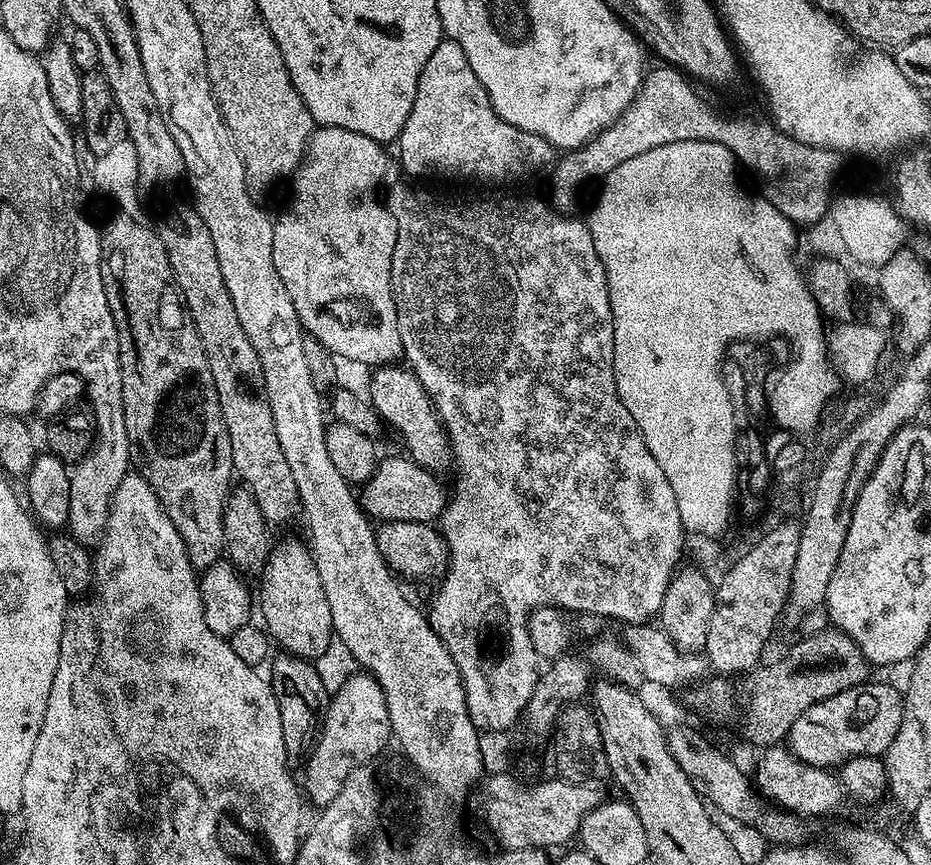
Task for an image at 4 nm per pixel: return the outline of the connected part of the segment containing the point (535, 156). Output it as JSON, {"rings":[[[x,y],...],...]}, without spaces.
{"rings":[[[447,38],[441,39],[426,66],[422,66],[414,106],[410,110],[410,118],[406,118],[406,126],[402,126],[400,131],[399,144],[400,164],[412,176],[453,176],[456,180],[477,180],[480,184],[504,184],[507,180],[520,180],[539,168],[547,169],[554,160],[553,146],[546,142],[546,138],[523,132],[518,126],[510,126],[510,122],[498,115],[482,82],[478,82],[478,74],[470,70],[470,62],[466,62],[462,46],[458,46],[456,40]]]}

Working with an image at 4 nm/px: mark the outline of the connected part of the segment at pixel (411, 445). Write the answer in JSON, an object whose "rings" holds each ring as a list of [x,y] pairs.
{"rings":[[[380,366],[372,373],[372,383],[367,395],[377,417],[389,424],[400,435],[403,451],[423,468],[441,470],[450,464],[450,445],[444,423],[436,413],[436,407],[428,397],[428,391],[418,382],[411,368],[407,366]]]}

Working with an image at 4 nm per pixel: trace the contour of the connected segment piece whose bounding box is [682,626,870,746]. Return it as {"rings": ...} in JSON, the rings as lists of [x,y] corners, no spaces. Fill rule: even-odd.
{"rings":[[[831,626],[798,641],[781,660],[766,664],[747,673],[741,679],[744,681],[740,688],[735,688],[728,678],[705,678],[685,691],[688,693],[682,696],[683,703],[698,715],[709,716],[712,720],[728,720],[740,712],[744,732],[754,743],[776,746],[810,706],[865,683],[870,671],[860,647],[845,632]]]}

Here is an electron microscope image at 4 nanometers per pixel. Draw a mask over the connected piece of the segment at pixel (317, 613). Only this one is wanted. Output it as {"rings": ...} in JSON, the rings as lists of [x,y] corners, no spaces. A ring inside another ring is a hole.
{"rings":[[[303,539],[284,540],[273,547],[268,554],[267,565],[263,569],[264,585],[258,588],[258,612],[264,615],[262,621],[269,637],[278,645],[281,644],[285,653],[300,656],[303,660],[317,661],[319,656],[326,653],[334,639],[332,619],[330,618],[330,602],[326,600],[326,590],[322,588],[322,578],[318,576],[316,559],[311,547]]]}

